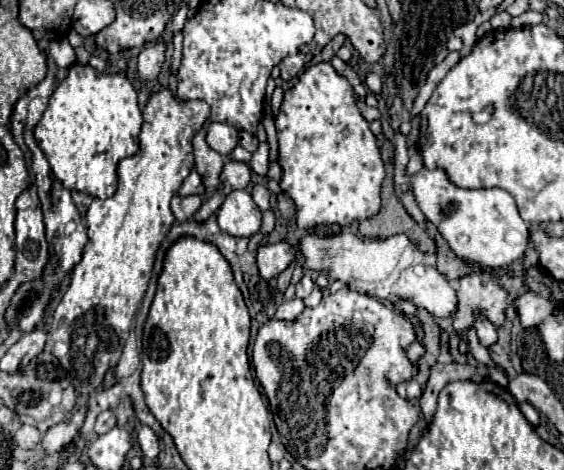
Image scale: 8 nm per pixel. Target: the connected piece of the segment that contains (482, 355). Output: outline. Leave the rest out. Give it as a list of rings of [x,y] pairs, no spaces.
[[[469,329],[469,331],[467,331],[467,339],[469,339],[471,353],[473,353],[475,361],[479,361],[479,363],[483,363],[483,365],[487,365],[487,367],[497,367],[497,365],[493,365],[493,361],[491,361],[491,357],[489,357],[489,351],[487,351],[485,347],[481,347],[481,345],[479,345],[477,335],[475,335],[475,331],[473,331],[473,329]]]

